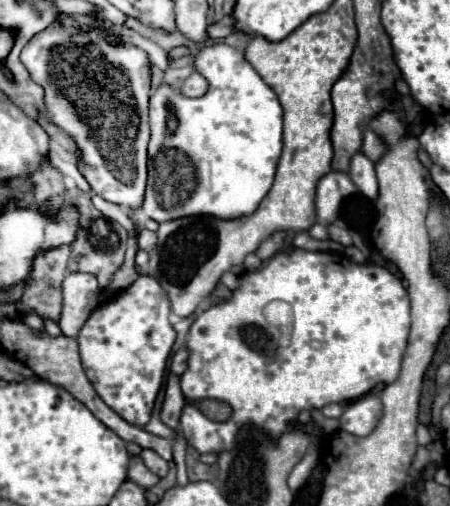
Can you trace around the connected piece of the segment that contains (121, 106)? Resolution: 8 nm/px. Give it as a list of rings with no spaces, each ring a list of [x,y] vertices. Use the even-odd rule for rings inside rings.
[[[53,24],[39,32],[23,48],[23,64],[27,66],[31,78],[47,90],[47,116],[53,124],[63,128],[81,148],[83,158],[79,162],[81,174],[91,184],[93,192],[101,198],[137,210],[143,206],[145,184],[147,184],[147,142],[149,142],[149,86],[151,86],[151,66],[147,54],[139,48],[131,48],[125,40],[113,46],[99,36],[101,26],[91,28],[91,32],[81,34],[75,28]]]

